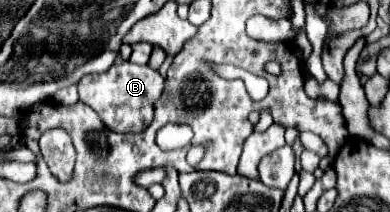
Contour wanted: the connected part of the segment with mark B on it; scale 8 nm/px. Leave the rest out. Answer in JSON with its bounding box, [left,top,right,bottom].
[77,61,165,133]

